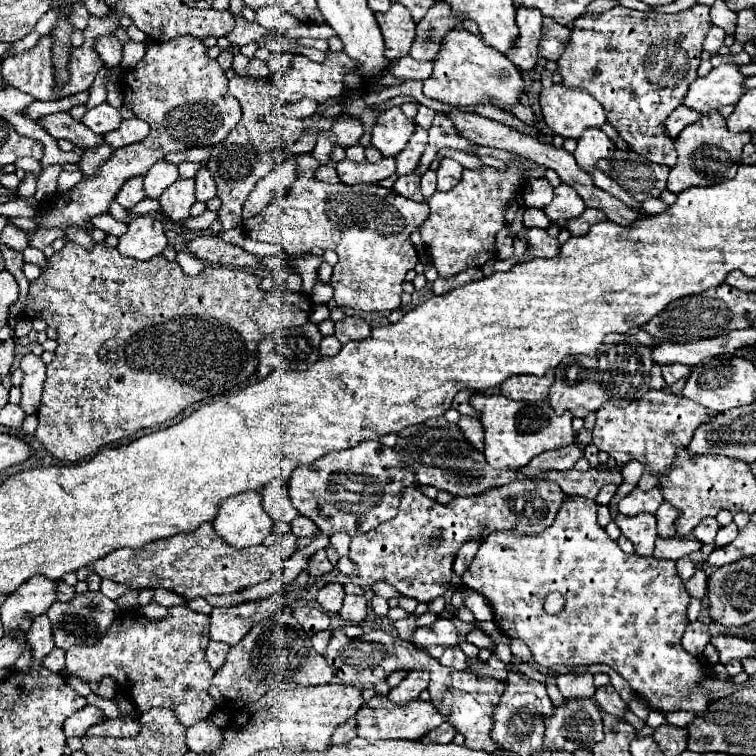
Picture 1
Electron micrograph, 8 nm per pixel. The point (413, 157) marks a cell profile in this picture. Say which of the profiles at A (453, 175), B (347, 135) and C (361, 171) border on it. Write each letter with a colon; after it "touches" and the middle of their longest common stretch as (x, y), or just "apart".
A: apart
B: apart
C: touches (395, 164)

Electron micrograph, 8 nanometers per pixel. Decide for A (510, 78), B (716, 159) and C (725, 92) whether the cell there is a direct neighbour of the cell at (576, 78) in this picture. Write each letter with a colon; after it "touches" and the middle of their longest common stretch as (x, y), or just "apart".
A: apart
B: touches (675, 152)
C: touches (687, 90)

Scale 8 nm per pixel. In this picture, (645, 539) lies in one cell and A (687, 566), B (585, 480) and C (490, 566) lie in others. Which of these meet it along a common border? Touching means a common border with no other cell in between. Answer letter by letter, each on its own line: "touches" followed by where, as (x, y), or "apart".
A: apart
B: apart
C: touches (642, 554)

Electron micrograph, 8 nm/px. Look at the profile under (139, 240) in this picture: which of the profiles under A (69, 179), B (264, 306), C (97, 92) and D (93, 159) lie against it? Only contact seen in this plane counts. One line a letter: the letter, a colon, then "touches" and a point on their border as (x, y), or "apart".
A: apart
B: touches (135, 257)
C: apart
D: apart

